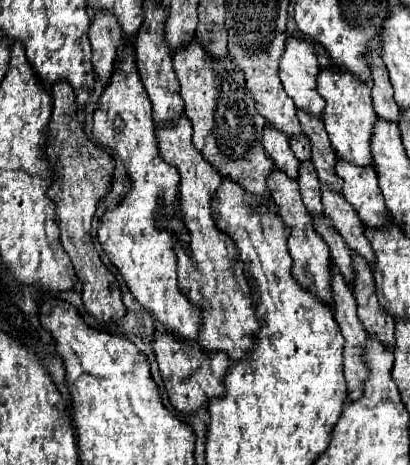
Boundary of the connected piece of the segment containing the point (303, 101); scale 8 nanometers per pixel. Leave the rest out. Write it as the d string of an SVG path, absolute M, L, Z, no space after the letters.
M290 36L280 58L280 80L294 104L314 116L322 116L324 102L316 90L318 60L308 40Z

